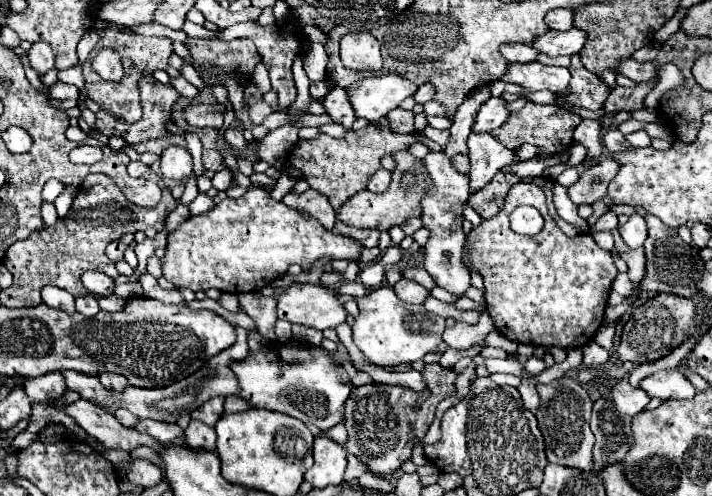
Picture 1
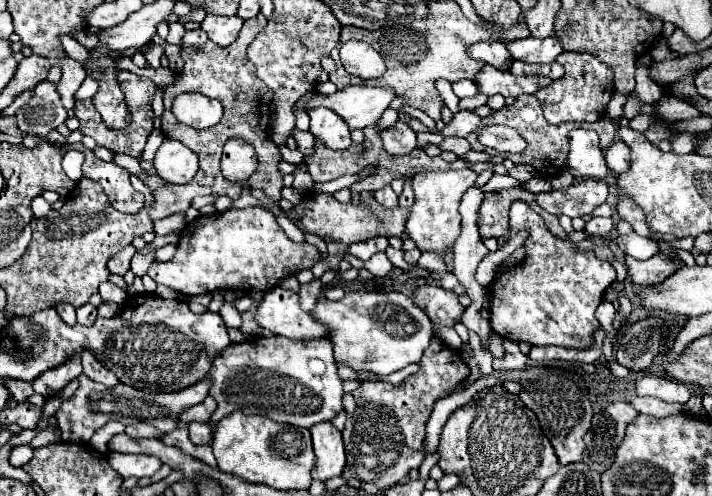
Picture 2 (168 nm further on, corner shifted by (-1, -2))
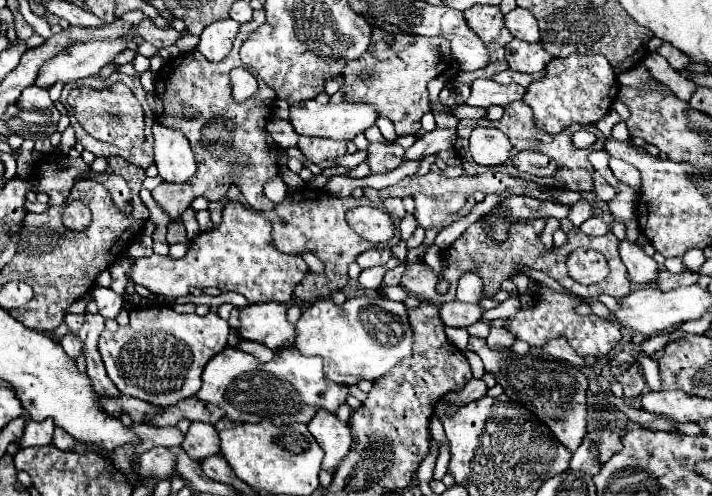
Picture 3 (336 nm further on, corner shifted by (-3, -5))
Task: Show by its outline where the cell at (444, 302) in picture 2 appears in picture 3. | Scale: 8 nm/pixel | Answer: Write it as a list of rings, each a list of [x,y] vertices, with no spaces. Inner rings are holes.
[[[447,302],[441,306],[441,318],[447,326],[467,328],[483,318],[483,308],[479,304],[463,304],[463,302]]]

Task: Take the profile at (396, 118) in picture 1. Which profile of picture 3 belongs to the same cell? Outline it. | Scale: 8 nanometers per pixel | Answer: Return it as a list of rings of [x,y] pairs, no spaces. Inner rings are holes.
[[[379,142],[369,144],[367,164],[371,168],[371,174],[385,174],[395,170],[403,162],[403,154],[405,154],[405,148],[397,144],[389,144],[389,146]]]

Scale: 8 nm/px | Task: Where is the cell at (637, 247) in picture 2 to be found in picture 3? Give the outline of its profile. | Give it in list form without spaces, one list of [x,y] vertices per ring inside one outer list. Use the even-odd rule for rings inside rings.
[[[623,240],[619,244],[619,252],[621,252],[621,260],[627,266],[629,278],[635,284],[643,284],[643,286],[645,284],[655,284],[659,264],[651,256],[643,254],[643,250],[641,250],[639,244],[633,244],[633,242]]]

